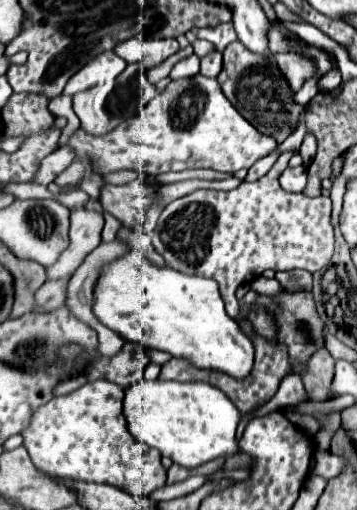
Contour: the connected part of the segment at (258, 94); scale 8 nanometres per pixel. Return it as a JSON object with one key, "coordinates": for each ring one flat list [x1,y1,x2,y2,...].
{"coordinates":[[231,42,223,50,223,70,217,76,217,82,227,96,227,100,239,110,239,114,249,120,259,132,273,136,277,142,283,142,295,128,301,106,293,102,293,92,289,90,285,78,281,76,275,62,251,54,241,42]]}

